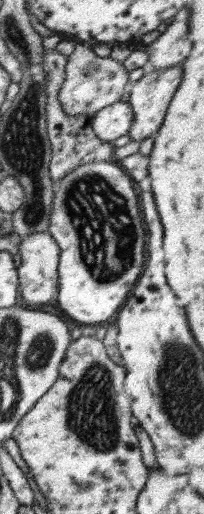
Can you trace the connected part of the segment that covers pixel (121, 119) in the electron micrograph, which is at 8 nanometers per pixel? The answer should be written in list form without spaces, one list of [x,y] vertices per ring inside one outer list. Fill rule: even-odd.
[[[119,101],[99,110],[93,117],[93,132],[105,143],[128,136],[133,120],[133,109],[128,102]]]

